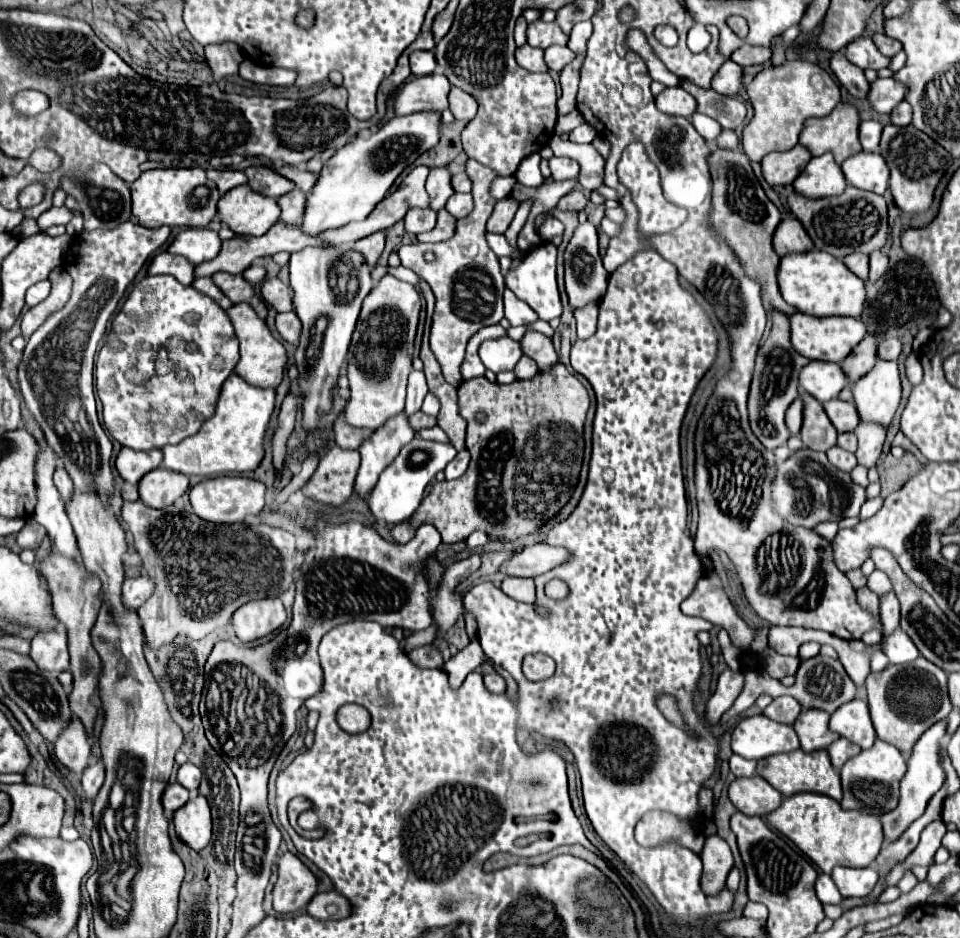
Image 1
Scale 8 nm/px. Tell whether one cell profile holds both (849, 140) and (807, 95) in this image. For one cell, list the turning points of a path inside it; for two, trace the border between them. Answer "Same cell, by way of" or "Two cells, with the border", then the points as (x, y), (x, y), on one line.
Two cells, with the border (799, 144), (799, 137), (805, 128), (805, 121), (811, 117), (825, 117), (825, 115), (829, 115), (840, 103), (840, 100), (844, 98)

